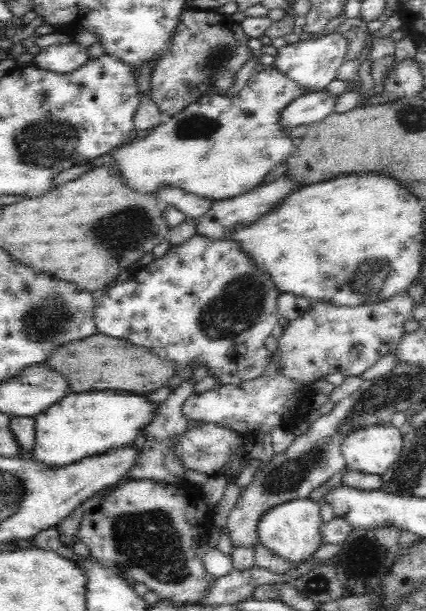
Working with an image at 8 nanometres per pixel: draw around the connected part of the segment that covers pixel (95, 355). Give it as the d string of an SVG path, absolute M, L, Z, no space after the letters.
M95 333L82 341L74 341L57 348L44 360L45 365L61 373L69 384L69 392L128 390L133 394L151 393L165 386L169 378L175 376L173 365L157 354L134 346L125 339L116 339L109 335Z

